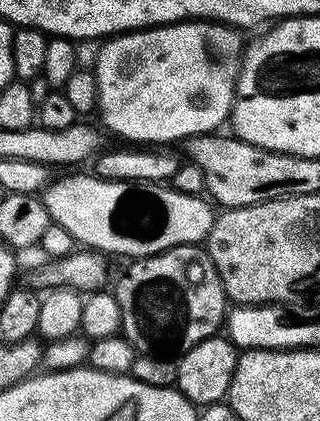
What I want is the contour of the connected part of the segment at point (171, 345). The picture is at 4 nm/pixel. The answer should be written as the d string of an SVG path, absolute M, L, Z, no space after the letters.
M186 243L144 259L134 260L131 267L113 283L117 305L121 305L122 335L135 346L136 352L160 357L182 357L193 345L211 338L224 326L229 300L221 285L221 277L202 246Z

